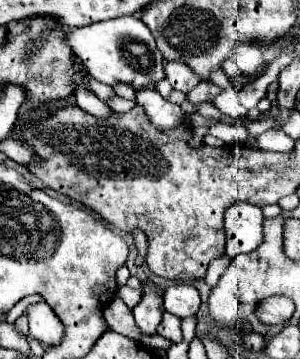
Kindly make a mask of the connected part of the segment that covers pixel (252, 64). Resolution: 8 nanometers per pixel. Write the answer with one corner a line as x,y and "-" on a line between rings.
238,44
238,46
234,48
232,60
234,60
234,64
238,66
238,70
242,70
242,72
248,74
248,76
256,74
256,70
260,70
262,64
264,64
262,52
260,52
256,46
252,46
252,44
250,44
250,46

